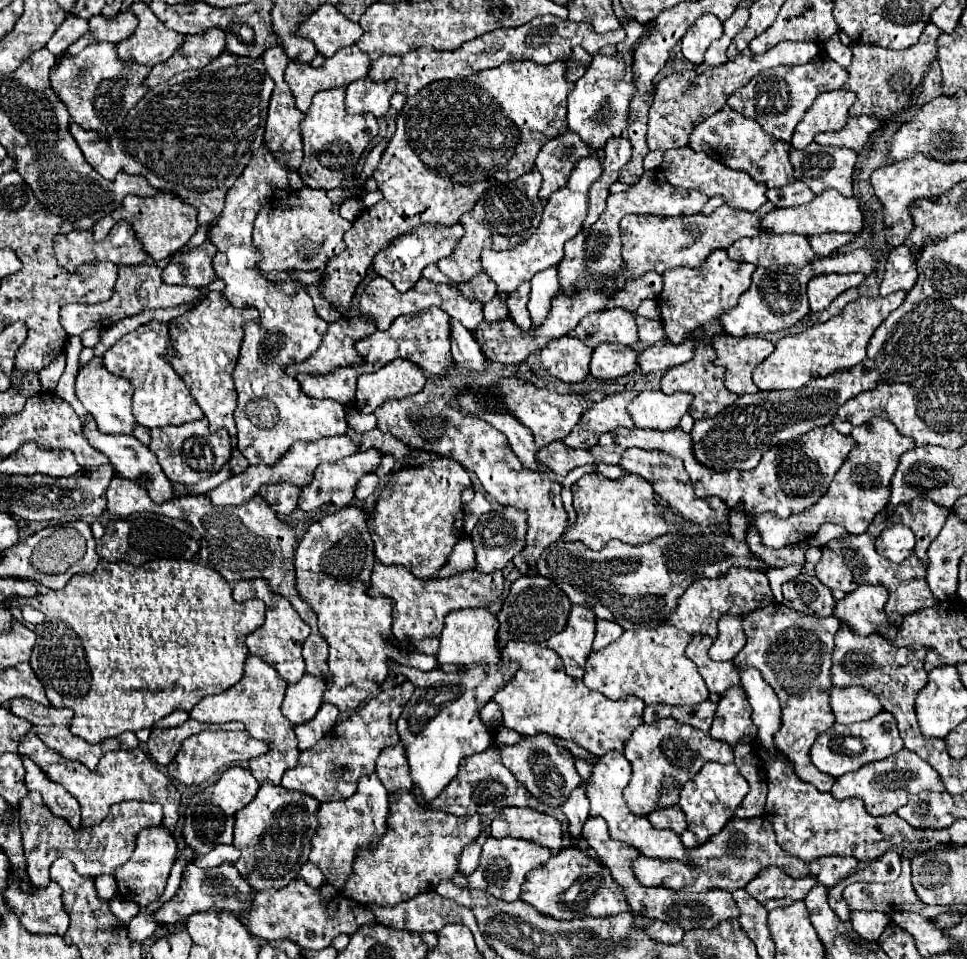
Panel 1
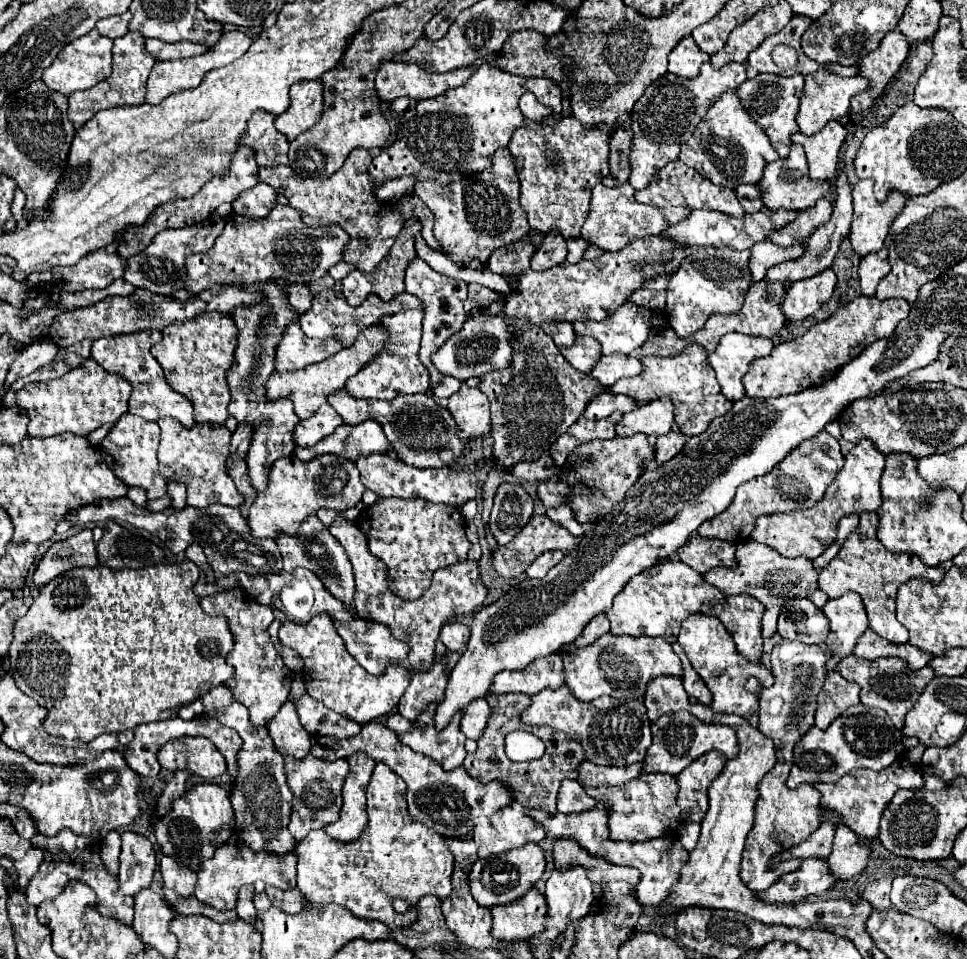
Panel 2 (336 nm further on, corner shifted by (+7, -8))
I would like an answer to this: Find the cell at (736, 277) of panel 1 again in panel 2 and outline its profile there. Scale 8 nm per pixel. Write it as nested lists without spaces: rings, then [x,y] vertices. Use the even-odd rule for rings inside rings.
[[[696,247],[694,255],[682,261],[680,269],[670,277],[668,305],[664,309],[664,317],[678,337],[688,337],[702,329],[712,313],[738,313],[742,309],[744,295],[752,285],[748,261],[750,249],[736,251],[730,247]]]

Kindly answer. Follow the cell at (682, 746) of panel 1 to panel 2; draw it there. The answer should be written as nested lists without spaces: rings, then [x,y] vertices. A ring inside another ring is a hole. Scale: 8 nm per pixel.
[[[678,711],[678,713],[668,713],[662,715],[658,721],[652,723],[652,745],[646,753],[644,759],[644,773],[660,771],[660,773],[670,773],[678,775],[684,767],[690,765],[696,757],[708,753],[708,751],[722,751],[728,759],[738,755],[738,739],[734,729],[720,725],[720,723],[704,723],[690,715],[688,711]]]

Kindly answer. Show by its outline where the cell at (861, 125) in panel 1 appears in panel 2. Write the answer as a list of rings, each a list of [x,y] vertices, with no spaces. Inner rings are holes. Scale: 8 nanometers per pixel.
[[[830,121],[822,131],[814,135],[794,133],[792,143],[800,143],[806,149],[808,169],[812,179],[832,181],[838,167],[838,151],[846,139],[846,129],[838,121]]]

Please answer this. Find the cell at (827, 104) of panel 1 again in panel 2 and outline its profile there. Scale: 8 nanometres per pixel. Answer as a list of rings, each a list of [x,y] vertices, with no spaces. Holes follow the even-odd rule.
[[[818,67],[818,71],[806,75],[806,83],[804,83],[804,91],[800,97],[800,111],[796,115],[796,123],[800,127],[802,133],[812,135],[818,133],[828,121],[832,119],[840,119],[848,107],[850,107],[850,99],[854,95],[858,95],[862,89],[866,89],[868,81],[866,77],[840,77],[836,73],[826,71],[824,67]]]

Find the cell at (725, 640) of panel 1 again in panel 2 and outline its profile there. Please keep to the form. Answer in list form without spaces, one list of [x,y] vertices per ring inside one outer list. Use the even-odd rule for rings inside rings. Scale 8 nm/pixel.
[[[702,613],[690,615],[680,627],[678,643],[684,649],[684,653],[688,655],[694,671],[700,675],[700,679],[710,689],[710,693],[714,697],[712,709],[716,713],[738,713],[738,715],[746,717],[750,721],[750,725],[758,727],[758,693],[746,691],[744,685],[750,677],[756,677],[760,681],[762,689],[766,689],[774,683],[772,671],[760,663],[752,663],[746,657],[742,657],[736,651],[736,645],[732,641],[730,633],[726,631],[726,627],[718,621],[718,617],[712,617],[712,615],[702,615]]]

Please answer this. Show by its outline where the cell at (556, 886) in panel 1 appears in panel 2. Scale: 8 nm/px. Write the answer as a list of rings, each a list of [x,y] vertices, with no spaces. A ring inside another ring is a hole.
[[[530,889],[518,901],[496,905],[492,909],[492,937],[498,941],[516,941],[530,939],[534,933],[544,929],[546,919],[546,901],[538,889]]]

